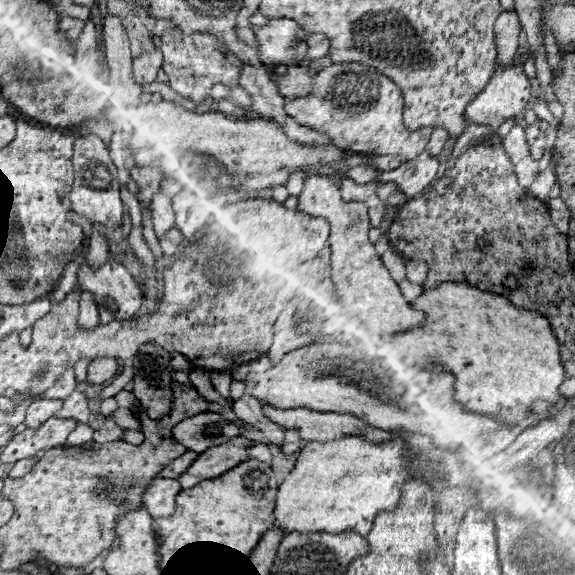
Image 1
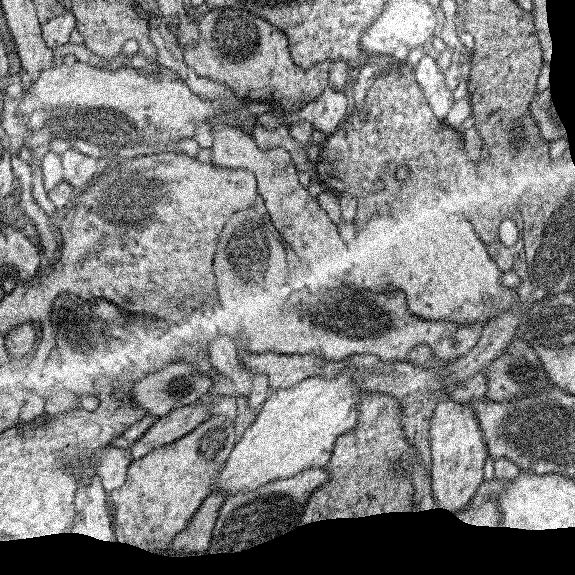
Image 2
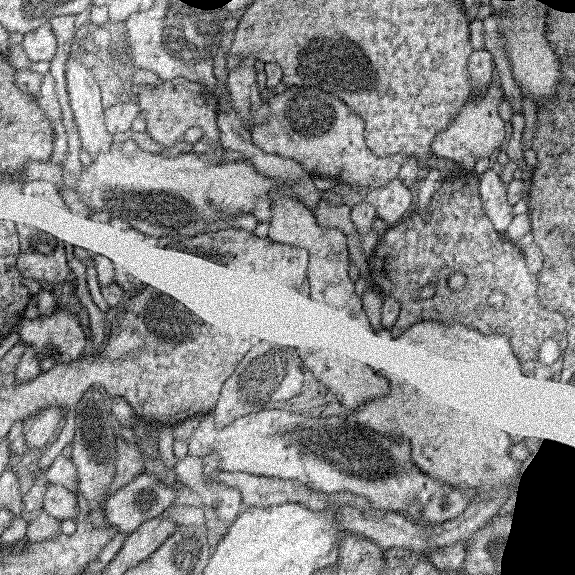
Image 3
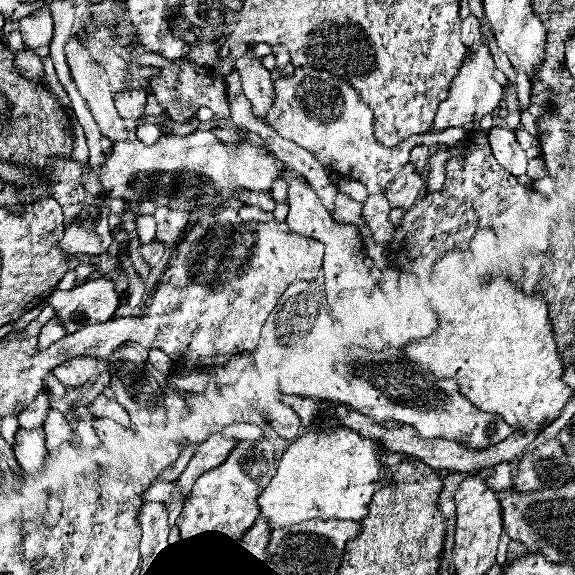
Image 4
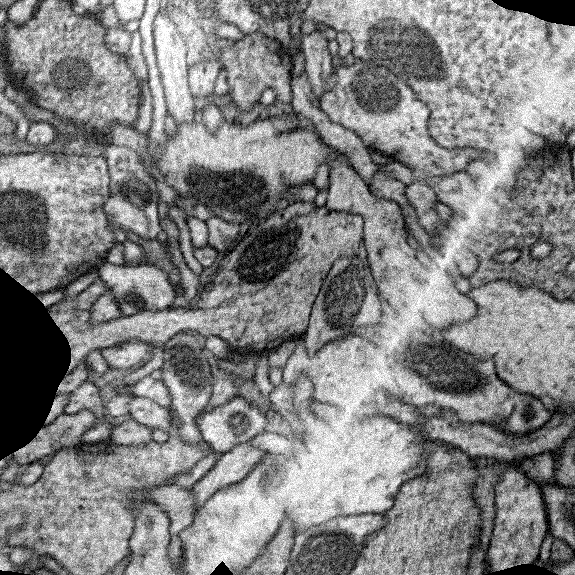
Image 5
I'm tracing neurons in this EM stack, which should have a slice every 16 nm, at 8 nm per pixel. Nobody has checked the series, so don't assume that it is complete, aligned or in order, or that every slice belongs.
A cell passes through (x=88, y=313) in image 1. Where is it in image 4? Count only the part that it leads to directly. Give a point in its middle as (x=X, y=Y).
(x=52, y=332)

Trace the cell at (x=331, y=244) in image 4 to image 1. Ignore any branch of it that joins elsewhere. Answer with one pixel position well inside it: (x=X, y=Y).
(x=363, y=281)

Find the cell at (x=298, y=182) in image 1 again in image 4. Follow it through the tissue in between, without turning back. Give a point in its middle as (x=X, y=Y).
(x=279, y=188)

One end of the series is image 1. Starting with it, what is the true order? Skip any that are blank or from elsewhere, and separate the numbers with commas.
1, 2, 3, 5, 4

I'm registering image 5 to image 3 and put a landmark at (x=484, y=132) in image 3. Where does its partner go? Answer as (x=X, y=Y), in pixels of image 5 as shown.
(x=574, y=106)

